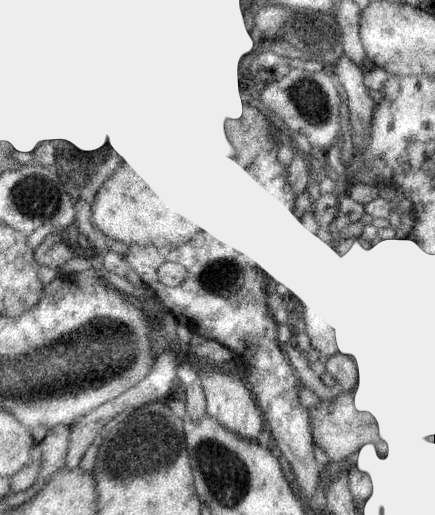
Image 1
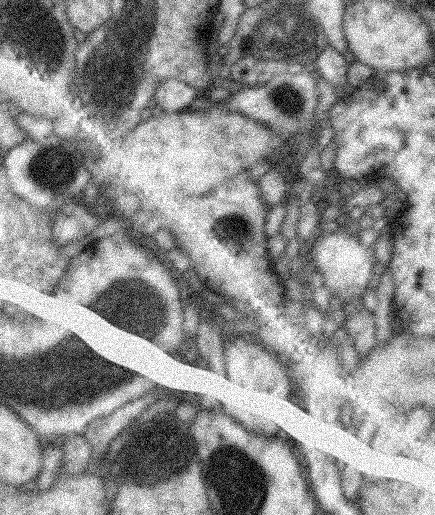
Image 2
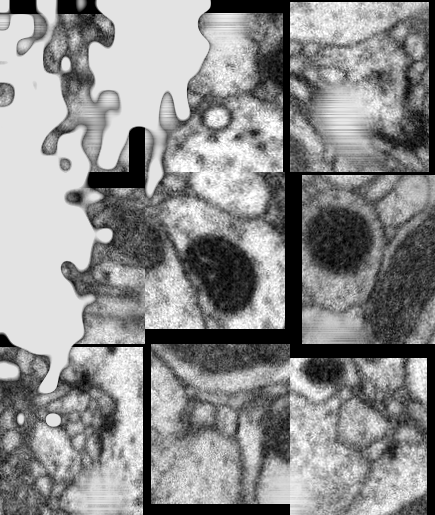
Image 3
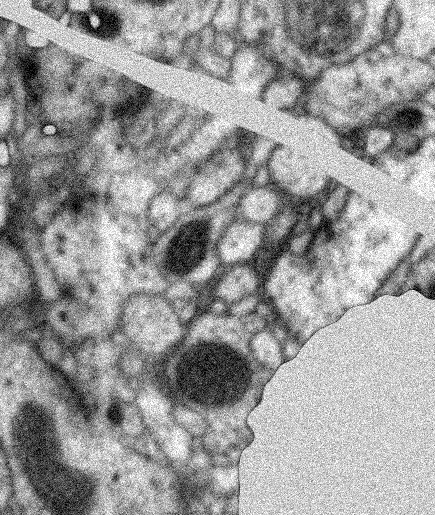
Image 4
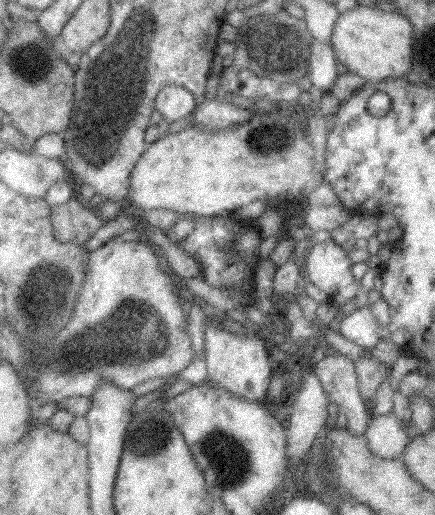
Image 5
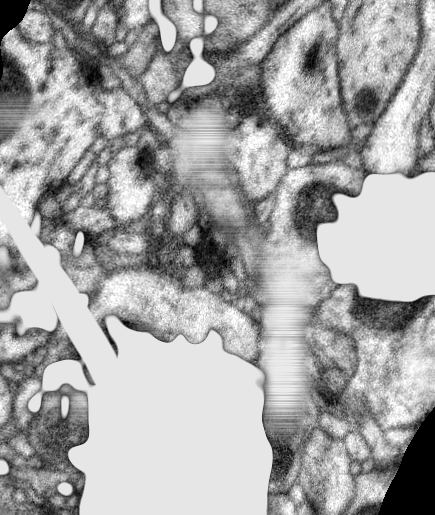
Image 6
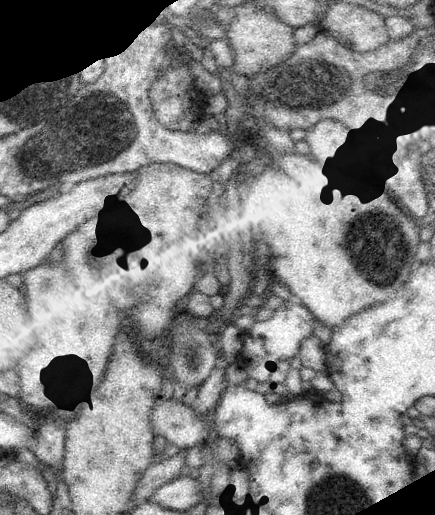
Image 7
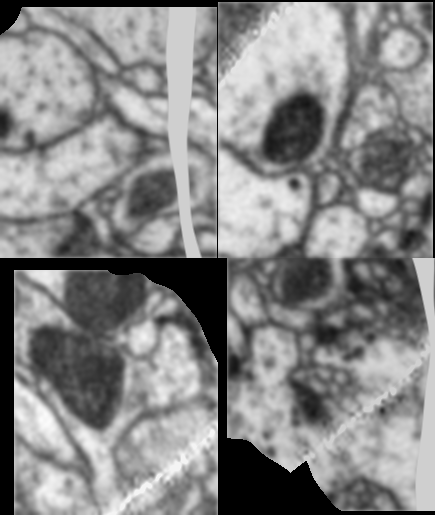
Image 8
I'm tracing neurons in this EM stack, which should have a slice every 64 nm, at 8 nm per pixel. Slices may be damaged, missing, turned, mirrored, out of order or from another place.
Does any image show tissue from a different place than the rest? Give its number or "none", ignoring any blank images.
4

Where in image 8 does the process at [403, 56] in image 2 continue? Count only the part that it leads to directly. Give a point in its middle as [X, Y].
[336, 234]

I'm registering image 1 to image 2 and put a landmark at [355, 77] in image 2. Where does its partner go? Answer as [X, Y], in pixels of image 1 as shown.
[367, 78]

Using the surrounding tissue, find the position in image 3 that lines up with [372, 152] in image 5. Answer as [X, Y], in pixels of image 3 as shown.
[210, 160]

